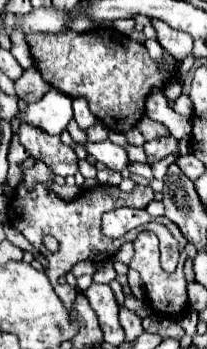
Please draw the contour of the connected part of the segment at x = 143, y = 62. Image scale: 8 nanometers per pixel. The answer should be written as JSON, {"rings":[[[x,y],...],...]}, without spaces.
{"rings":[[[94,27],[84,33],[30,33],[26,41],[34,65],[44,79],[70,97],[84,97],[98,121],[118,133],[132,129],[144,115],[148,93],[174,77],[174,69],[162,77],[156,61],[148,57],[146,47],[130,41],[112,27]]]}

